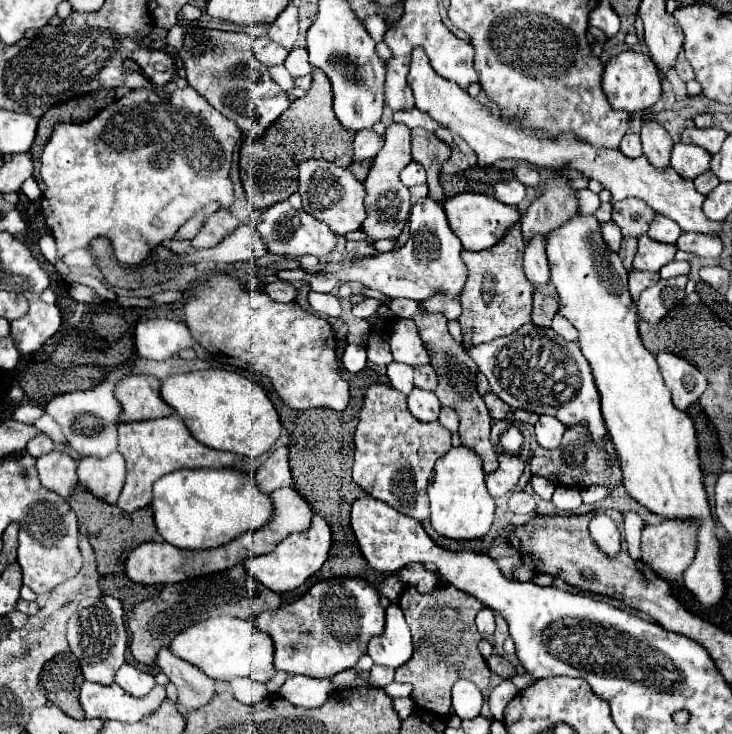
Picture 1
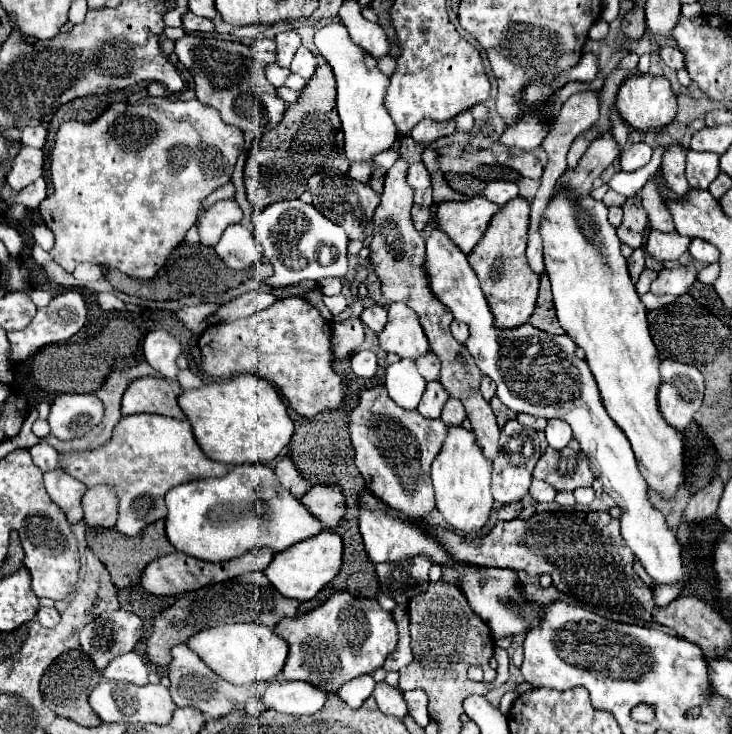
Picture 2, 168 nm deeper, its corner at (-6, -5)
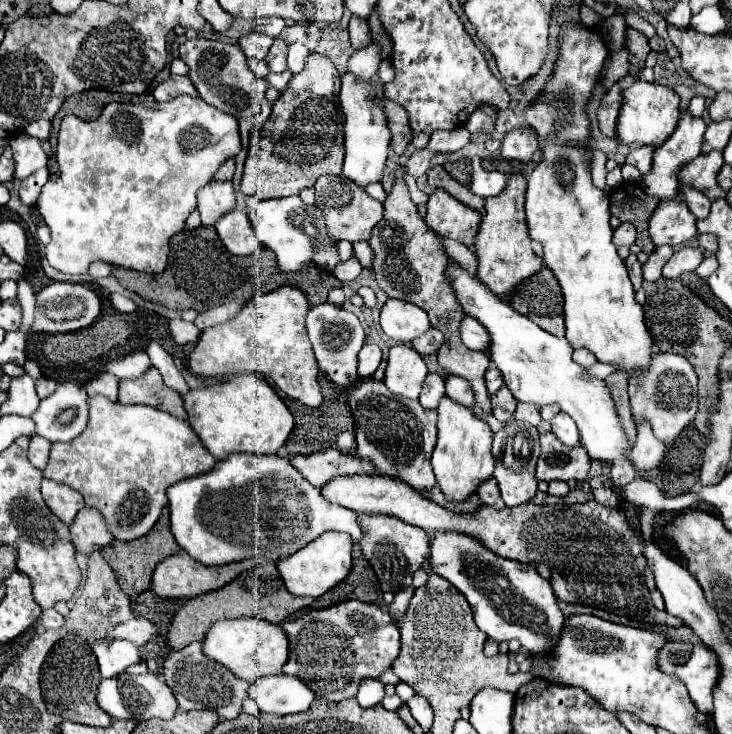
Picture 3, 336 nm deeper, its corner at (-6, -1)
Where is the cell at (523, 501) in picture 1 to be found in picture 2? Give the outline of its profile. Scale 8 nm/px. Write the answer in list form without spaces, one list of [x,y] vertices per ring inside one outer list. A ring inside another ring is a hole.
[[[518,503],[518,505],[502,505],[502,507],[496,509],[496,515],[502,521],[510,521],[510,519],[520,517],[520,511],[522,511],[522,503]]]

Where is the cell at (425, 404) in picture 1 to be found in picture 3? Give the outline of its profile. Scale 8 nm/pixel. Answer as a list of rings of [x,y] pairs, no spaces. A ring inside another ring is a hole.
[[[428,373],[424,389],[420,393],[420,403],[424,405],[424,409],[436,409],[442,397],[444,397],[444,379],[438,373]]]

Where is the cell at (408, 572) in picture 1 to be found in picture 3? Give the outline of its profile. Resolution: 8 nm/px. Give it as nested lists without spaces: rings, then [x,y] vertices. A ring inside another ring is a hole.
[[[358,515],[358,521],[364,531],[364,539],[360,541],[364,557],[374,567],[382,591],[398,593],[412,585],[414,573],[428,561],[430,555],[430,537],[426,531],[408,525],[396,517],[382,517],[382,515]]]

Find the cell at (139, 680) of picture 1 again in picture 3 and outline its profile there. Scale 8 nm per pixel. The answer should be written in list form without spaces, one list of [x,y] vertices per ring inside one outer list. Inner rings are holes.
[[[98,641],[94,645],[94,655],[98,659],[102,677],[116,677],[140,661],[140,649],[130,645],[130,641]]]

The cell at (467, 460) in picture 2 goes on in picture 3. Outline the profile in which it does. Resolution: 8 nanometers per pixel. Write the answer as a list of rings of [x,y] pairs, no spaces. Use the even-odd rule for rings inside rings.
[[[444,397],[438,405],[438,443],[432,453],[432,469],[438,487],[442,489],[444,497],[450,503],[468,501],[474,493],[478,493],[478,487],[492,477],[496,459],[490,447],[492,447],[492,431],[488,423],[478,419],[472,409],[462,407]]]

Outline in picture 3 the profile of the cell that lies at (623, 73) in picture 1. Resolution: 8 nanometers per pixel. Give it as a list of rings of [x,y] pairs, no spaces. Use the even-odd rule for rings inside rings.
[[[636,79],[628,89],[622,91],[622,107],[616,127],[618,141],[624,145],[658,147],[672,135],[678,119],[680,119],[680,97],[676,95],[674,89],[658,83],[648,83],[644,79]]]

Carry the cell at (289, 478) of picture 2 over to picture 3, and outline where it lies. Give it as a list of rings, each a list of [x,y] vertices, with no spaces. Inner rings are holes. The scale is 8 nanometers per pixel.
[[[324,449],[314,455],[290,455],[288,461],[314,487],[322,487],[324,483],[328,483],[332,477],[338,477],[338,475],[374,473],[374,467],[370,465],[370,461],[344,455],[336,449]]]

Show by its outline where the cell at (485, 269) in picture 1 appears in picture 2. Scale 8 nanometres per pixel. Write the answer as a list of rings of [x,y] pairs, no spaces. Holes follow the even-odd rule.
[[[516,197],[500,207],[500,211],[490,219],[484,237],[468,255],[468,263],[476,271],[482,291],[488,299],[490,311],[496,317],[498,327],[518,327],[528,321],[534,311],[534,301],[538,297],[540,277],[530,269],[526,259],[526,233],[530,223],[530,203],[524,197]]]

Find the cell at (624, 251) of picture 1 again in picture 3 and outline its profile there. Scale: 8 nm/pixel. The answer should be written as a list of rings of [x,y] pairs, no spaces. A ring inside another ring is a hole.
[[[630,255],[630,257],[626,259],[626,269],[628,269],[628,273],[630,273],[630,281],[632,281],[634,289],[638,291],[638,289],[642,287],[642,265],[640,265],[640,261],[638,261],[636,255]]]

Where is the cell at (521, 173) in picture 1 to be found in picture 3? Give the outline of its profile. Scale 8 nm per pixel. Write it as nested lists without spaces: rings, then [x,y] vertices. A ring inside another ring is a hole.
[[[516,129],[506,133],[502,139],[502,157],[530,163],[534,151],[538,149],[538,139],[526,129]]]

